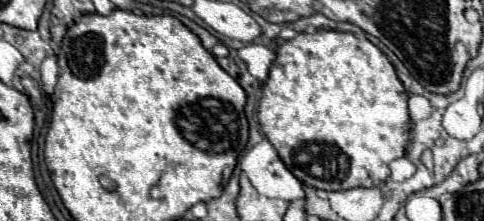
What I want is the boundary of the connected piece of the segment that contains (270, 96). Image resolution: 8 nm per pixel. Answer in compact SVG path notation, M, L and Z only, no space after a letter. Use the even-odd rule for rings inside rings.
M331 29L315 31L315 33L299 33L295 39L285 41L277 49L277 57L271 65L269 79L263 83L263 97L259 101L257 117L259 117L261 131L271 141L271 145L277 149L285 167L305 185L315 187L315 189L325 189L325 191L345 191L345 189L353 189L353 187L377 187L379 183L387 181L387 177L391 173L389 163L393 159L399 159L405 155L405 147L411 139L411 117L409 117L409 109L407 109L407 91L405 91L403 83L397 79L397 73L395 73L391 61L387 59L387 55L381 49L377 49L369 39L357 39L353 33L331 31Z

